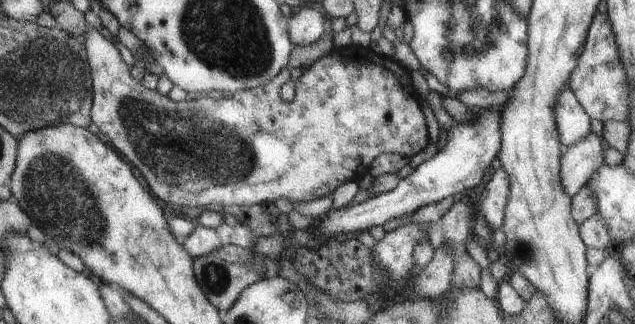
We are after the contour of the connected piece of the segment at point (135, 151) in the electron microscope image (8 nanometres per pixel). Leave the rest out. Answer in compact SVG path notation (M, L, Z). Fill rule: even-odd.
M94 27L87 30L84 34L86 37L88 60L91 60L92 72L95 77L95 106L92 111L92 120L99 128L99 132L103 132L122 156L128 157L132 164L140 170L148 182L148 186L152 192L160 200L165 200L170 204L178 204L178 206L190 206L192 208L202 208L202 206L211 206L211 204L220 204L226 207L227 205L255 205L260 203L272 203L276 199L286 199L293 203L306 202L320 197L326 196L328 193L333 193L336 188L340 188L348 181L360 181L368 172L371 171L372 163L377 156L382 156L384 153L396 153L402 156L413 157L417 152L426 148L428 144L428 130L426 130L426 120L422 114L422 108L418 104L418 92L412 86L409 70L406 67L400 68L400 63L397 63L393 57L384 58L382 55L374 54L374 51L368 50L368 74L366 74L366 50L362 47L352 44L352 60L350 60L350 46L335 48L326 56L319 58L304 70L300 80L296 83L295 96L290 102L284 101L280 97L280 88L290 80L290 68L283 68L270 83L266 83L261 87L254 87L246 91L235 92L232 97L217 99L215 97L207 97L205 95L200 98L184 101L173 101L168 96L163 96L158 91L146 90L142 88L142 83L137 81L130 74L128 64L120 58L118 48L113 42L102 38L100 31Z

